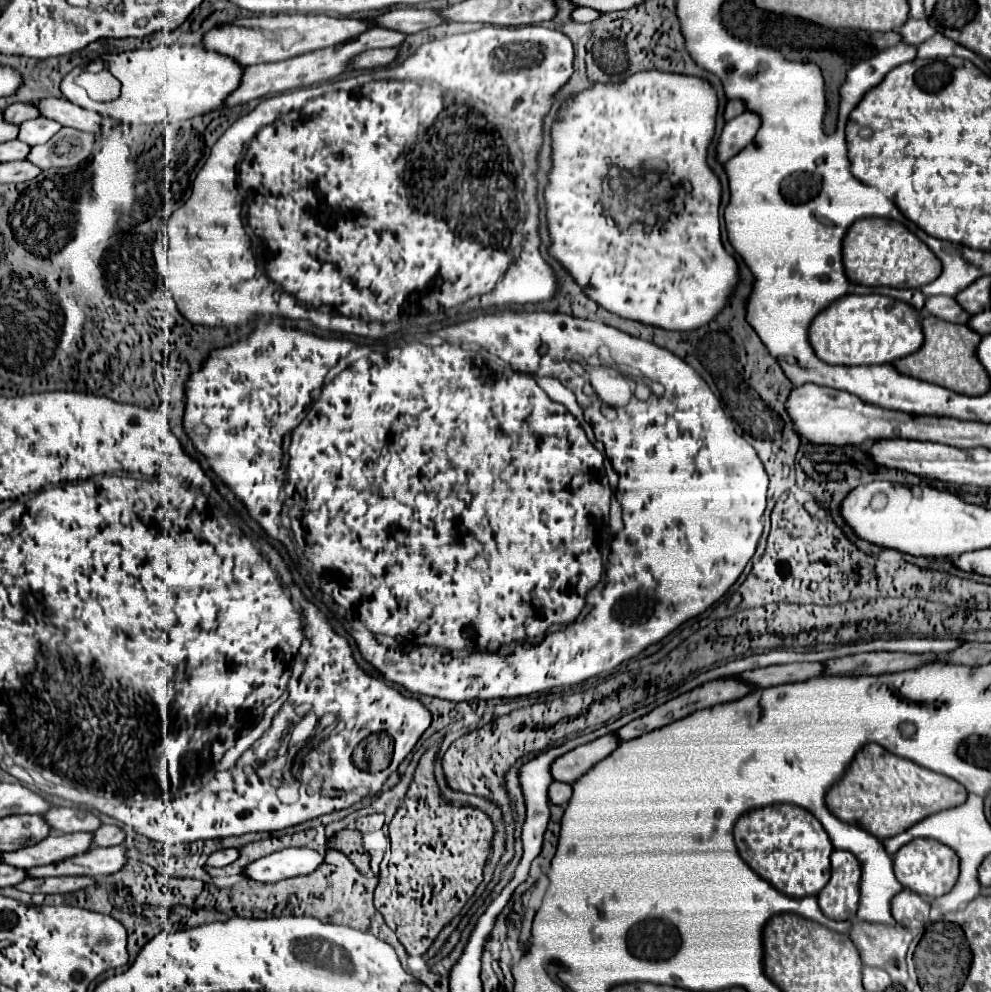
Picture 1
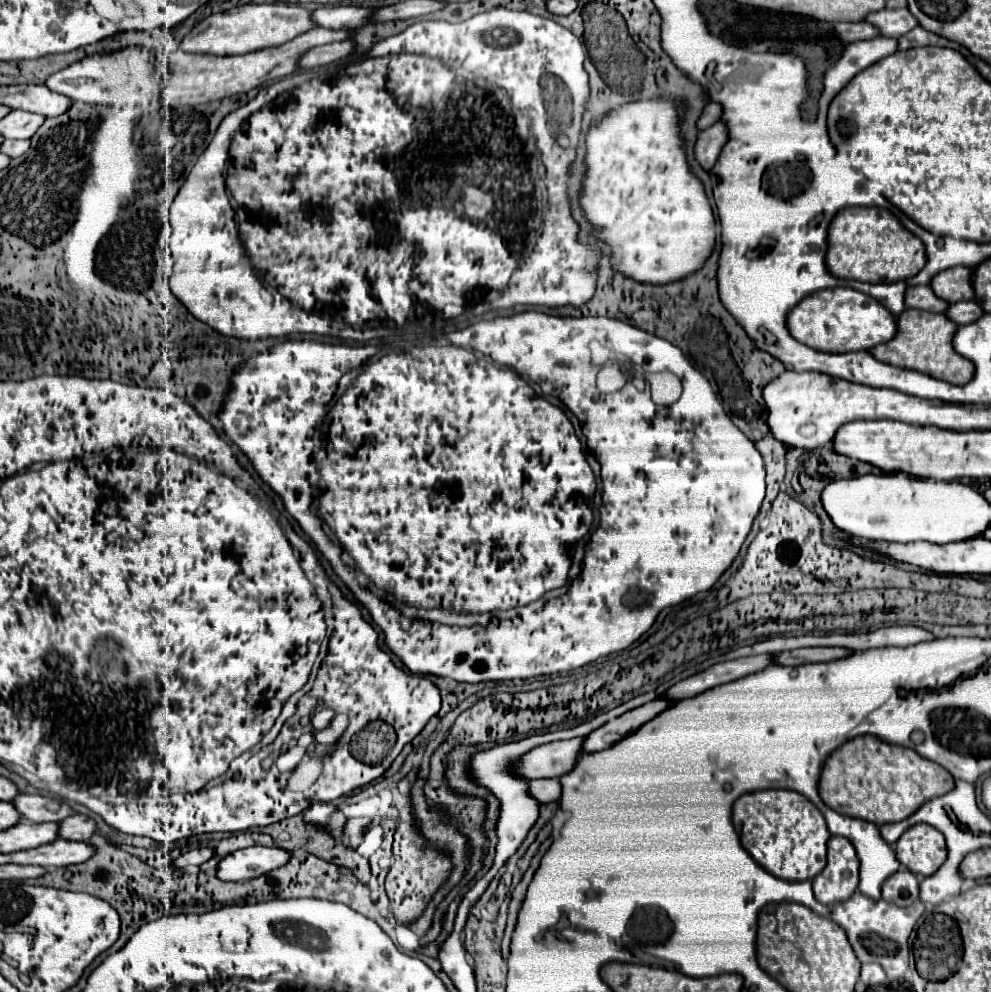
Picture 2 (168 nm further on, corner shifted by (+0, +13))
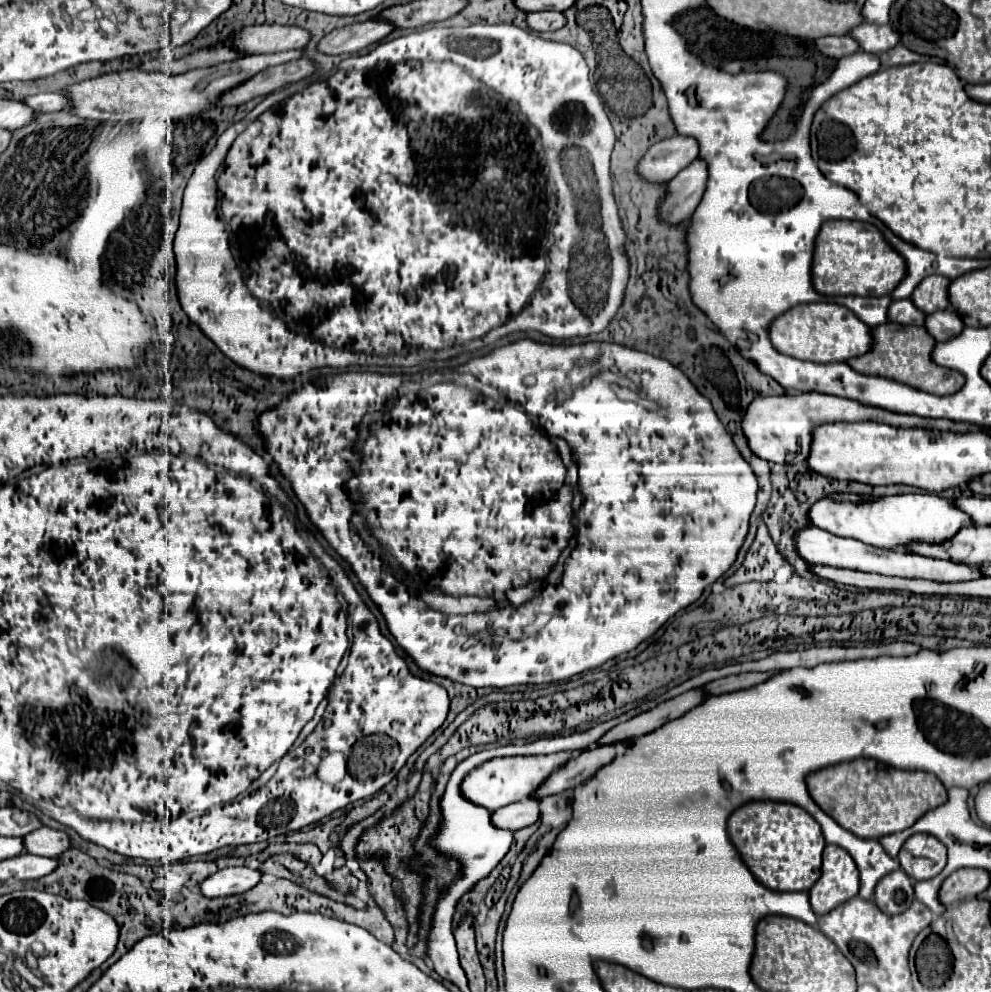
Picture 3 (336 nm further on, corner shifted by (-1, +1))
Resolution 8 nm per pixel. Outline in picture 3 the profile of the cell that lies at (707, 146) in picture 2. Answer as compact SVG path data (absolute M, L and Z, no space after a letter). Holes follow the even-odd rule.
M695 158L669 182L669 194L661 206L665 220L683 222L695 212L707 188L707 172L707 162L703 158Z

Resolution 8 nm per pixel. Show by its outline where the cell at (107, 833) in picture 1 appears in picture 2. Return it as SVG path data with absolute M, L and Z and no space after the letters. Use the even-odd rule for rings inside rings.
M80 814L64 818L58 824L62 824L62 830L58 830L58 838L76 840L76 842L86 842L94 834L94 830L96 830L94 820L90 820L86 816L80 816Z

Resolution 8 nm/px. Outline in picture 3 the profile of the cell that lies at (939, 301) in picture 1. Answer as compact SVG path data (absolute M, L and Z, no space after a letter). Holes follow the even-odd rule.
M907 298L907 300L895 300L889 306L889 320L891 322L899 322L899 324L917 324L923 326L925 324L925 314L915 308L915 304Z

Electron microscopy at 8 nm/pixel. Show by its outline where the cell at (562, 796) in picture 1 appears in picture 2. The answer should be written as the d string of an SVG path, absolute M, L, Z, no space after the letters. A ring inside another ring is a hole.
M548 778L548 780L532 780L528 784L528 794L540 802L540 804L546 804L546 802L556 802L560 798L560 782L554 780L554 778Z

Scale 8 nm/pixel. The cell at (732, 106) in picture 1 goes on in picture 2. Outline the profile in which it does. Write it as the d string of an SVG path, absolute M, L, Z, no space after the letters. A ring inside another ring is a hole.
M708 102L708 106L702 110L702 114L700 114L698 122L696 122L696 128L706 130L708 126L712 126L714 122L720 120L720 114L722 114L722 108L718 104L714 104L714 102Z

